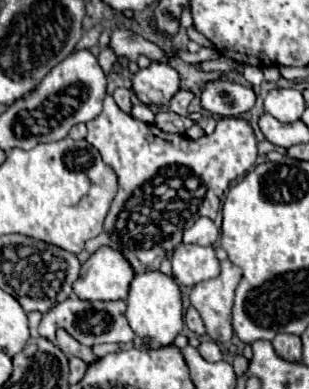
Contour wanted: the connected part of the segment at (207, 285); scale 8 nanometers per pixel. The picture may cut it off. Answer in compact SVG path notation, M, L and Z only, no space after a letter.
M225 260L221 262L219 278L199 282L191 290L191 304L201 314L207 334L217 342L227 342L233 336L231 306L239 282L241 270Z

